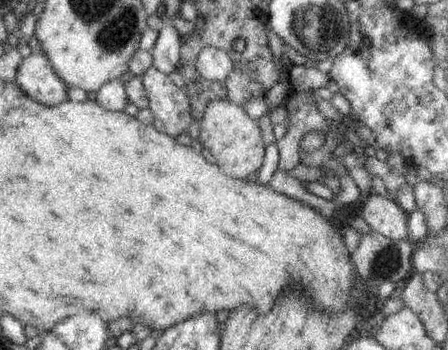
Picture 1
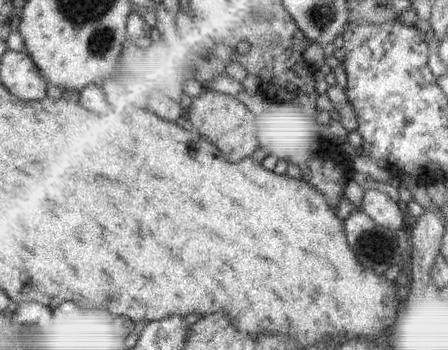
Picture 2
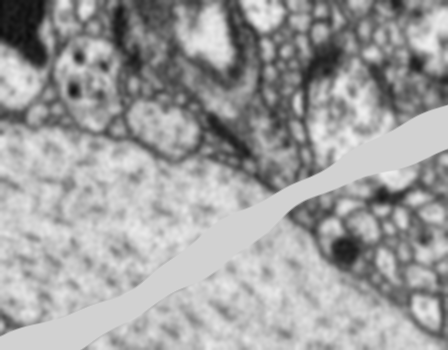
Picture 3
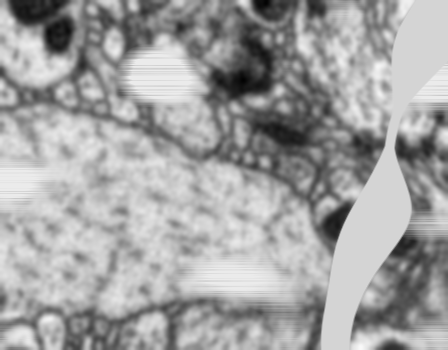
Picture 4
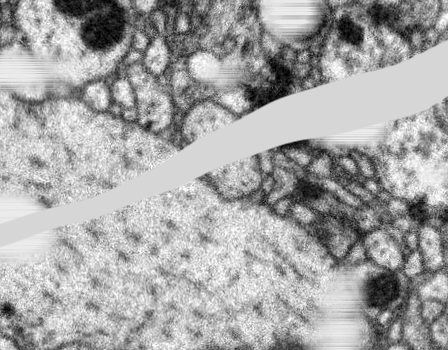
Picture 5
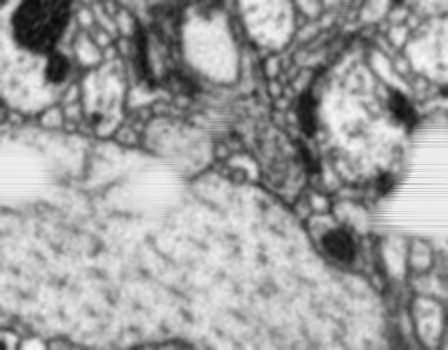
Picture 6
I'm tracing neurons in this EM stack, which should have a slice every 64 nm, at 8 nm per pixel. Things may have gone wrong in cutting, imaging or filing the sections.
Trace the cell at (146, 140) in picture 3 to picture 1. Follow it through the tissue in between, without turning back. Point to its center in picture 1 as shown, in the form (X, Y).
(235, 139)

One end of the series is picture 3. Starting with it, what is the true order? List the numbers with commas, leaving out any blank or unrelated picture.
3, 6, 2, 4, 5, 1

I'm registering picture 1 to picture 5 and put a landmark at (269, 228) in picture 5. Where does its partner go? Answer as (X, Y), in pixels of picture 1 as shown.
(270, 204)

